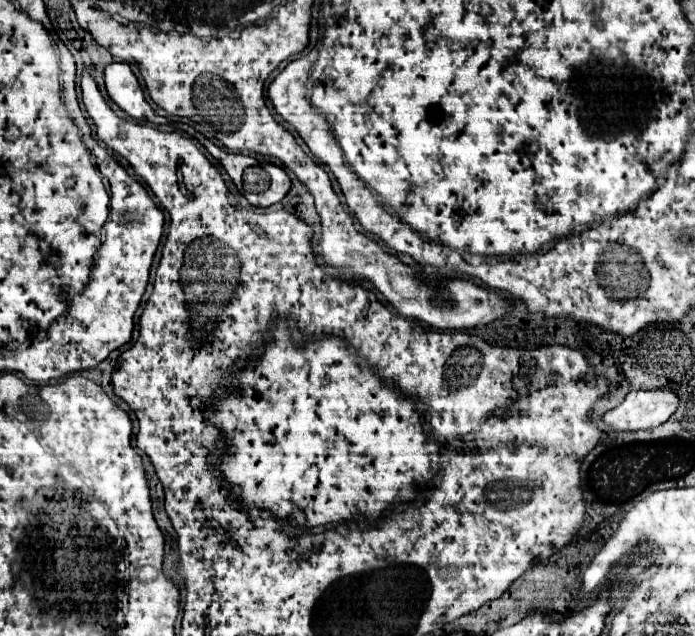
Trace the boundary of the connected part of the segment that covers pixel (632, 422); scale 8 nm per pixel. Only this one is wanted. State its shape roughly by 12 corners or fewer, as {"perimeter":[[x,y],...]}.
{"perimeter":[[670,389],[630,391],[602,415],[618,433],[668,421],[678,397]]}

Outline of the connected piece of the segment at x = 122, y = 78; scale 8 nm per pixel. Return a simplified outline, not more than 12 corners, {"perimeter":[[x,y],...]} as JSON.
{"perimeter":[[126,63],[104,69],[110,99],[134,119],[156,121]]}

